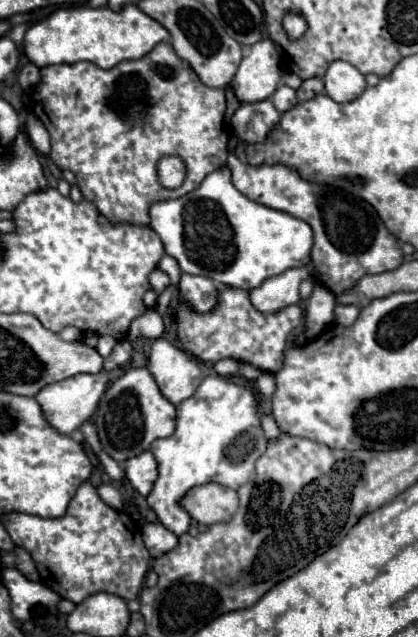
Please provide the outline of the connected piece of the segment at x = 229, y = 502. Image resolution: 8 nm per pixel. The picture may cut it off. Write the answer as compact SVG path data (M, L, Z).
M204 484L190 490L190 494L182 500L182 506L200 524L210 526L228 522L238 510L238 492L220 484Z

